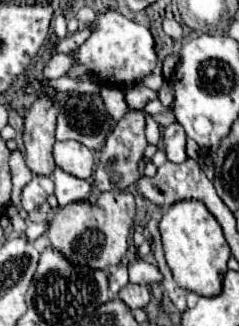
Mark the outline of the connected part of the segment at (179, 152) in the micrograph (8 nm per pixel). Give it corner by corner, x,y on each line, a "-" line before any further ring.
179,123
169,125
163,131
163,143
165,143
165,153
171,163
183,163
187,159
185,155
185,133

